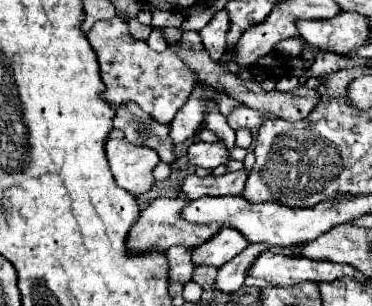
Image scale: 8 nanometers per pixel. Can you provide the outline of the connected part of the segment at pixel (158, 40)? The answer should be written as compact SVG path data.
M154 27L146 41L149 47L158 53L163 53L168 46L165 39L163 39L162 30L162 28Z

